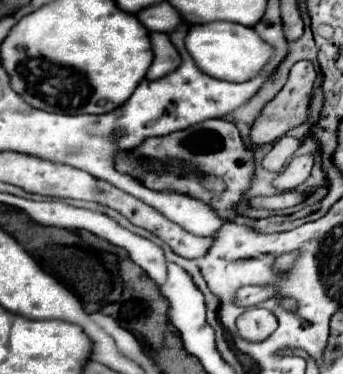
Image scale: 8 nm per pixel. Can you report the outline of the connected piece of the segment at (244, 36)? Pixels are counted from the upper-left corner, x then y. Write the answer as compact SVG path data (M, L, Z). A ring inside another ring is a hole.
M210 22L202 26L190 26L186 34L186 48L202 72L228 82L246 82L254 78L274 56L274 48L264 42L254 28L246 28L234 22Z

